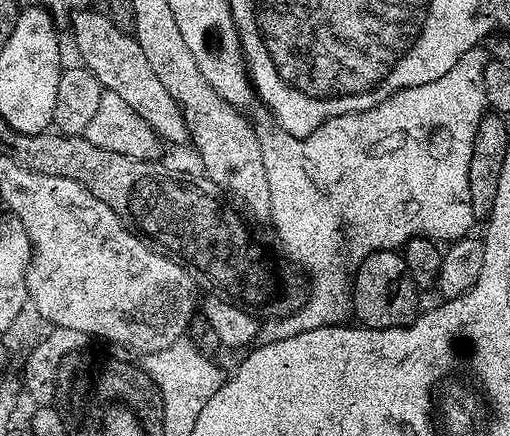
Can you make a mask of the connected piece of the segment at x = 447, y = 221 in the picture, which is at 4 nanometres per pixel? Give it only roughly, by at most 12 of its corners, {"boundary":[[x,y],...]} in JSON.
{"boundary":[[487,54],[306,137],[264,134],[273,225],[344,325],[367,255],[452,243]]}

